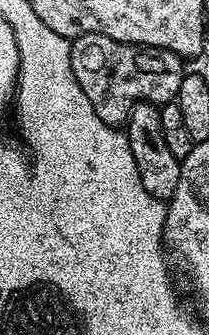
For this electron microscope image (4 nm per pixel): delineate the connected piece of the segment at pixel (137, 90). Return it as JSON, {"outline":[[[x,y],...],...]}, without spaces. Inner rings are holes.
{"outline":[[[85,31],[82,35],[75,35],[70,45],[70,56],[72,57],[72,73],[76,73],[76,81],[80,81],[80,89],[84,89],[84,94],[87,95],[88,101],[92,101],[92,109],[100,117],[100,121],[104,121],[108,125],[118,127],[125,124],[126,120],[130,117],[130,110],[137,103],[157,103],[159,105],[164,103],[173,103],[177,100],[178,90],[180,89],[180,81],[184,74],[183,56],[172,53],[168,49],[160,49],[159,47],[139,47],[137,43],[121,43],[112,37],[104,37],[95,31]]]}

